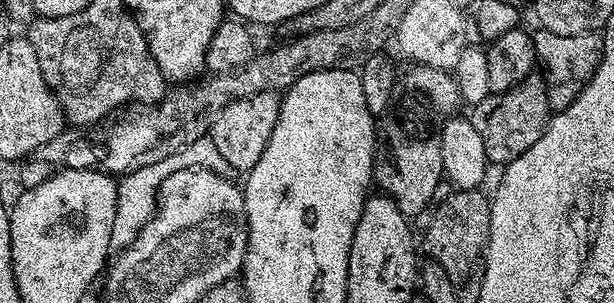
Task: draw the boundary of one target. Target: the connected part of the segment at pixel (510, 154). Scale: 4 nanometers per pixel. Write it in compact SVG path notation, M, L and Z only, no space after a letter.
M533 73L522 80L514 89L500 94L490 94L481 103L471 108L470 118L474 129L478 129L478 137L482 137L482 149L486 149L489 164L507 165L526 153L538 137L542 137L548 125L550 108L543 78Z

